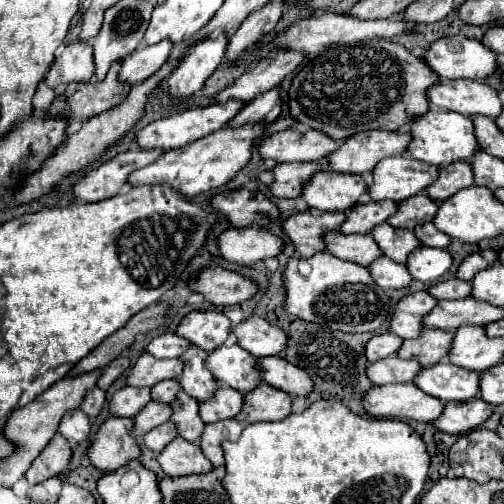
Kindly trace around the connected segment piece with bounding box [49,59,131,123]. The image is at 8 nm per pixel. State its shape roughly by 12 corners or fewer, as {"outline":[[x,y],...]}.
{"outline":[[121,61],[103,81],[69,83],[51,103],[69,123],[119,105],[131,85]]}

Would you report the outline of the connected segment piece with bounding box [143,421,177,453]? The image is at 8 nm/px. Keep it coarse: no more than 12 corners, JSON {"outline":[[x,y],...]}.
{"outline":[[173,423],[151,429],[143,445],[159,453],[177,437]]}

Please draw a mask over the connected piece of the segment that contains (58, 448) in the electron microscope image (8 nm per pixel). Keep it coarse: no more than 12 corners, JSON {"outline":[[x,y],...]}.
{"outline":[[53,437],[25,473],[29,485],[69,467],[69,443]]}

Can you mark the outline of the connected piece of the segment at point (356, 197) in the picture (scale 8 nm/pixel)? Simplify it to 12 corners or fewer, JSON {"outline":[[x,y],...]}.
{"outline":[[319,171],[301,199],[319,211],[347,211],[365,197],[361,175]]}

